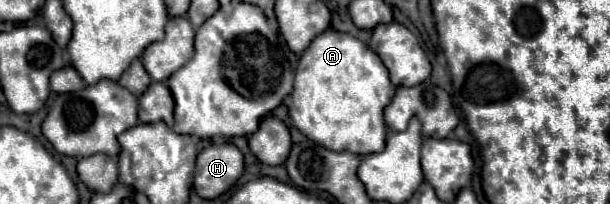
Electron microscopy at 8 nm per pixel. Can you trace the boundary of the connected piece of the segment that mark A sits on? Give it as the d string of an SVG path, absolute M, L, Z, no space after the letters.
M329 28L325 30L325 34L319 34L309 44L309 50L305 50L305 54L299 60L299 66L295 70L295 88L291 94L289 116L293 126L301 134L325 146L327 150L333 150L333 152L349 150L359 156L373 154L385 148L387 126L383 120L383 108L391 102L393 94L395 94L395 86L389 82L389 72L379 60L379 56L361 40Z

